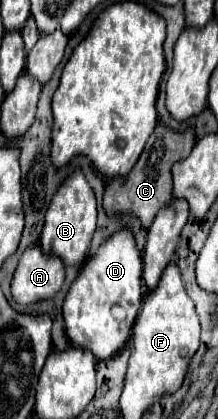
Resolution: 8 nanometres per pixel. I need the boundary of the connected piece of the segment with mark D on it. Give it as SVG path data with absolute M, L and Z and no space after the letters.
M128 227L112 233L96 251L88 257L78 277L72 281L64 299L62 315L64 329L76 347L86 347L96 359L110 359L126 345L134 319L140 311L144 297L142 283L142 253Z

